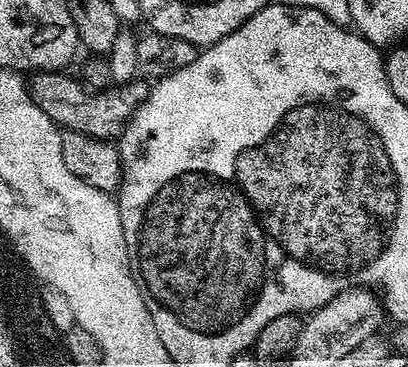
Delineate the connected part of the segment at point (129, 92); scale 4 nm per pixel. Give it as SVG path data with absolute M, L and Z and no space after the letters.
M65 71L40 72L29 81L30 96L52 118L59 129L88 134L97 140L113 141L125 128L139 104L146 101L148 84L145 79L135 78L128 84L111 86L105 92L89 91L81 79L65 76Z

